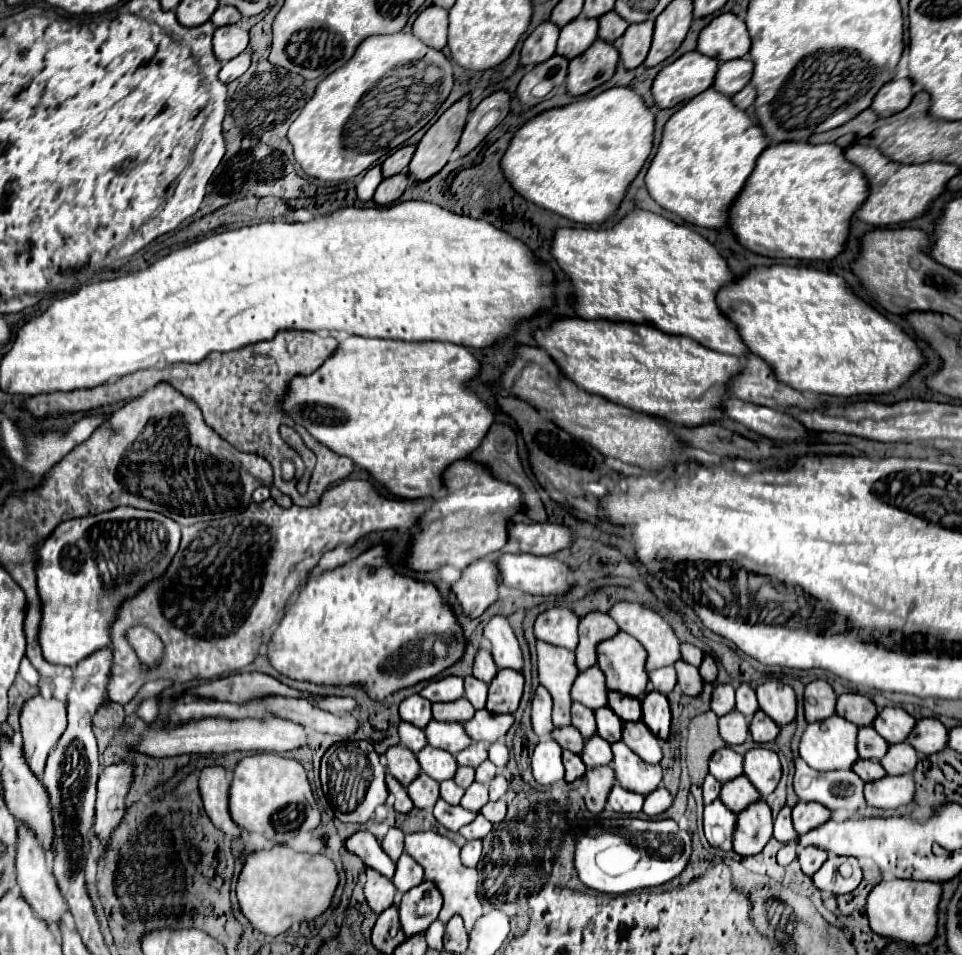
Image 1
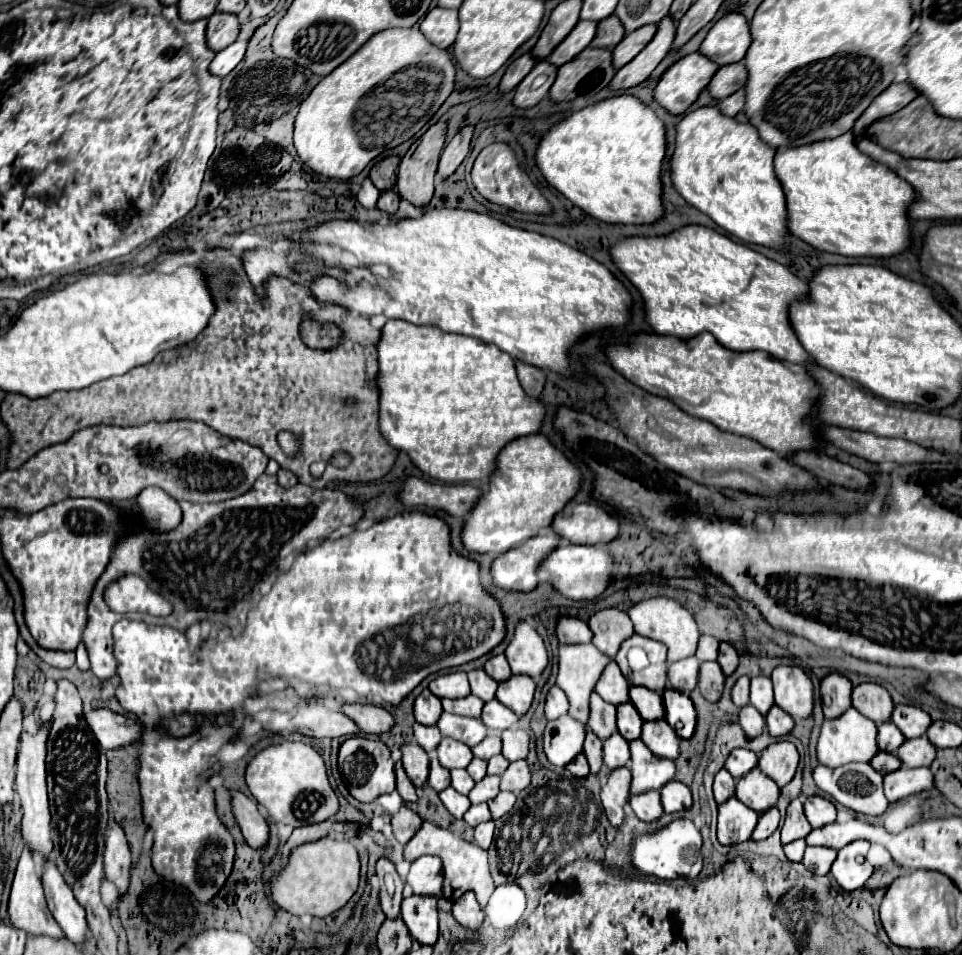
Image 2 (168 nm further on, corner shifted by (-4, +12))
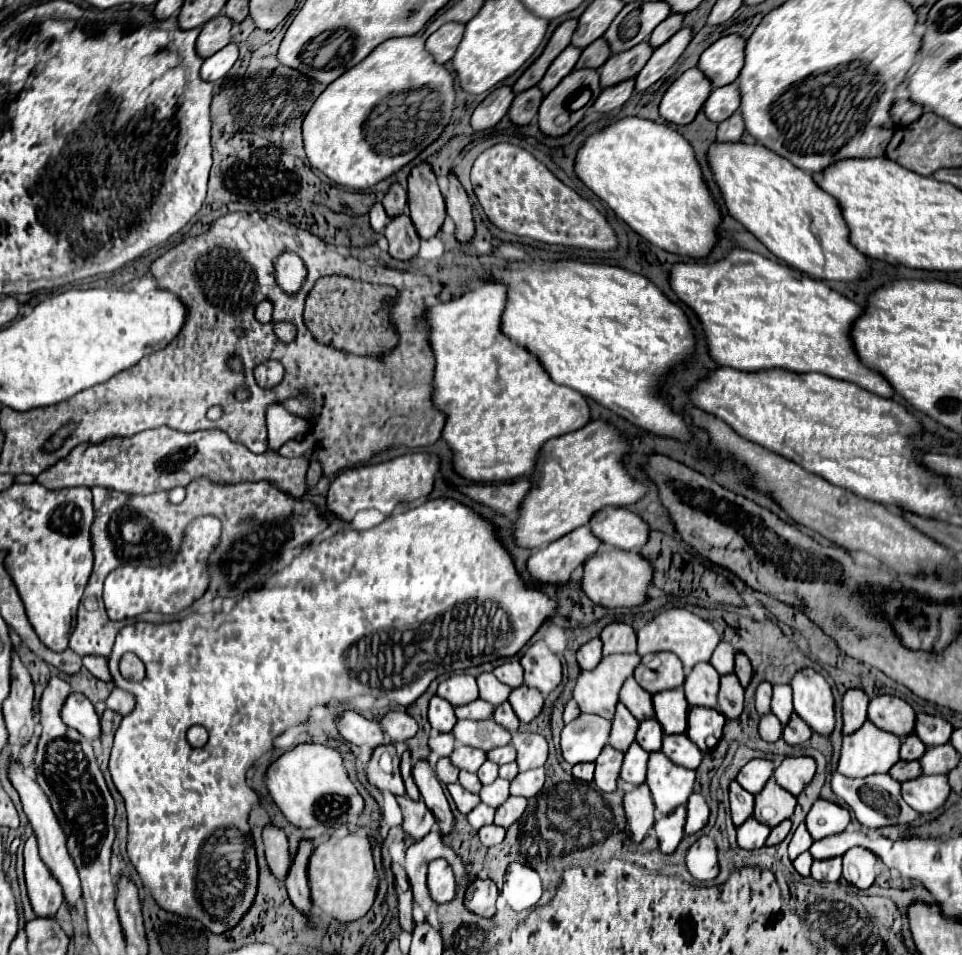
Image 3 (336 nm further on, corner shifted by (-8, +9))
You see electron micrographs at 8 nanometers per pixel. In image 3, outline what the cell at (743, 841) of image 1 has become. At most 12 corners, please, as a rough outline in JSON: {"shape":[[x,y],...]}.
{"shape":[[783,821],[767,839],[767,845],[781,843],[791,831],[791,821]]}

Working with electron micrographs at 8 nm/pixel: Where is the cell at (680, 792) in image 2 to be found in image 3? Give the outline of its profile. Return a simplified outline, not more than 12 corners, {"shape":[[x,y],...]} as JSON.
{"shape":[[693,793],[687,803],[685,833],[701,831],[709,821],[705,797]]}

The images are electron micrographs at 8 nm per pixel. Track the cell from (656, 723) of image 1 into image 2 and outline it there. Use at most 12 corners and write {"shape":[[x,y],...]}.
{"shape":[[663,690],[665,722],[691,738],[695,728],[693,702],[679,690]]}

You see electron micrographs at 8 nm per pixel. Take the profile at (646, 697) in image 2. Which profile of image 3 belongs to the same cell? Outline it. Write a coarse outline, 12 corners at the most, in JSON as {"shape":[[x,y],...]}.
{"shape":[[683,689],[653,695],[655,717],[667,735],[687,731]]}

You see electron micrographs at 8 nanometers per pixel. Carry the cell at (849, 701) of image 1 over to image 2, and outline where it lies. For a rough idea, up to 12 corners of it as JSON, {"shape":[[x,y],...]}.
{"shape":[[859,684],[853,708],[881,724],[891,718],[893,700],[879,684]]}

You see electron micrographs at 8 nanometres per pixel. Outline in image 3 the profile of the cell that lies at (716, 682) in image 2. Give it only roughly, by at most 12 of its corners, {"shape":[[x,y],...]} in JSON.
{"shape":[[735,673],[723,675],[717,711],[743,713],[745,689]]}

